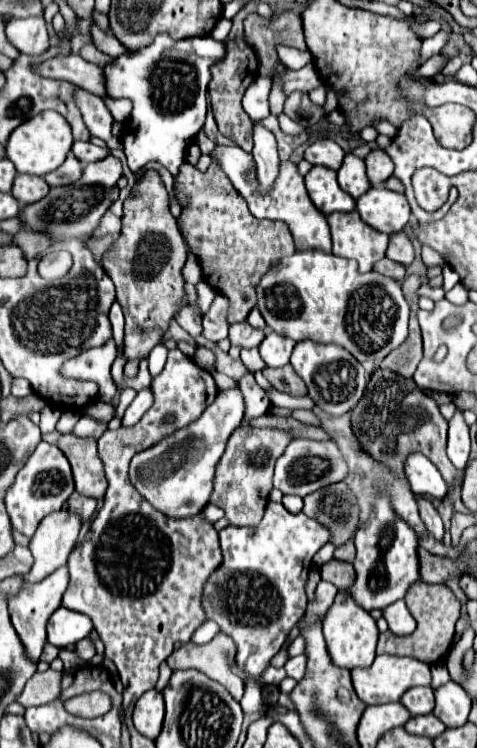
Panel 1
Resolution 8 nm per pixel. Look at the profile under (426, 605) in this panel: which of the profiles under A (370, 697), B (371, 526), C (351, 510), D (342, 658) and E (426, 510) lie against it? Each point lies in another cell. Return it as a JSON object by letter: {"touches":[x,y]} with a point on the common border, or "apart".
{"A":{"touches":[404,656]},"B":{"touches":[410,588]},"C":"apart","D":{"touches":[376,643]},"E":"apart"}

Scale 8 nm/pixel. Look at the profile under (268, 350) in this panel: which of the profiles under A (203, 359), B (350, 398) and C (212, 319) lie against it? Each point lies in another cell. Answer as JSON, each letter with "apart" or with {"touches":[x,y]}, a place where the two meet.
{"A":"apart","B":{"touches":[291,352]},"C":"apart"}

